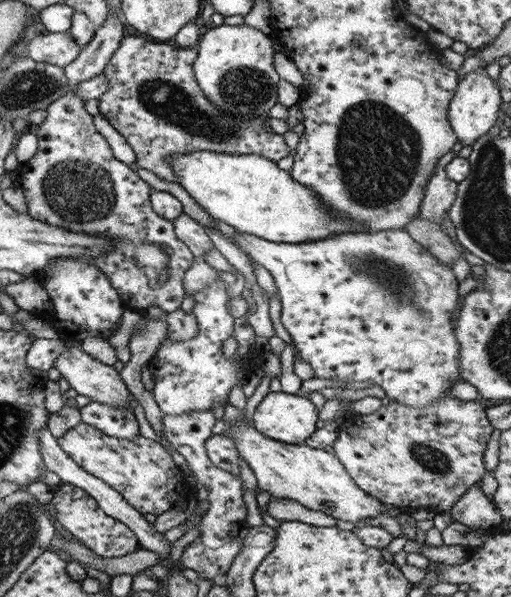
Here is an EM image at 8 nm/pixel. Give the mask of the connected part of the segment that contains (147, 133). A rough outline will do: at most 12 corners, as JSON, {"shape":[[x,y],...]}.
{"shape":[[124,35],[102,115],[137,166],[176,182],[173,154],[276,162],[263,117],[223,115],[194,48]]}

